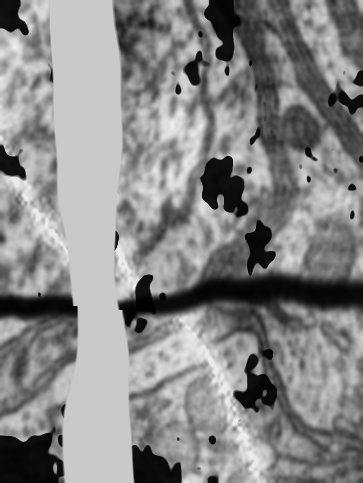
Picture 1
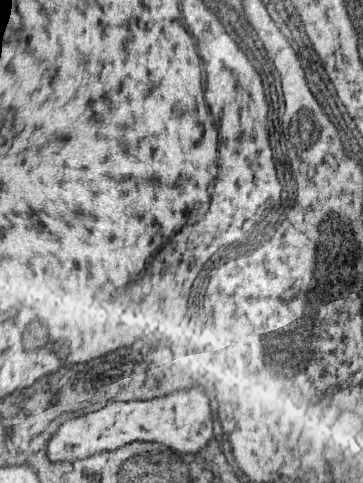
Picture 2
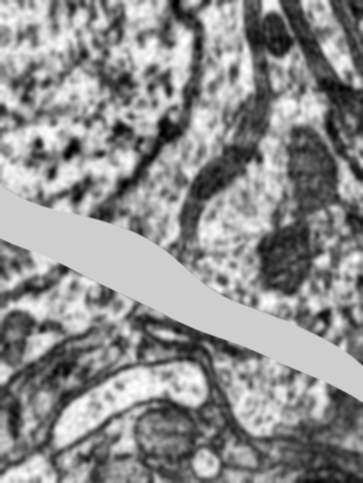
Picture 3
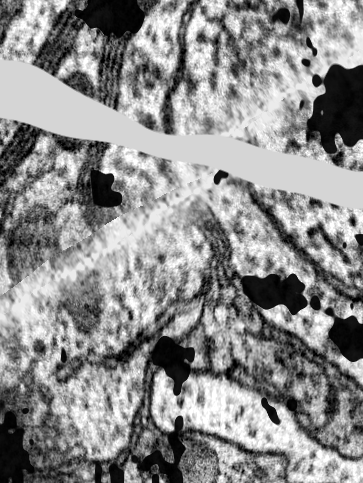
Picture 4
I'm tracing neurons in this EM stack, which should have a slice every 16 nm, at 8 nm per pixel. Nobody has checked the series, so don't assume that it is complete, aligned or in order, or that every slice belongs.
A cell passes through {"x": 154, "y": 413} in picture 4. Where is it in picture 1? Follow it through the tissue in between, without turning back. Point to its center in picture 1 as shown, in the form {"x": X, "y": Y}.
{"x": 236, "y": 361}

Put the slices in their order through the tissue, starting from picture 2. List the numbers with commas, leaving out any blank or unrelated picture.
2, 3, 1, 4

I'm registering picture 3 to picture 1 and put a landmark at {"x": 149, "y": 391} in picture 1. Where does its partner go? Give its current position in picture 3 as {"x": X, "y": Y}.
{"x": 96, "y": 431}

